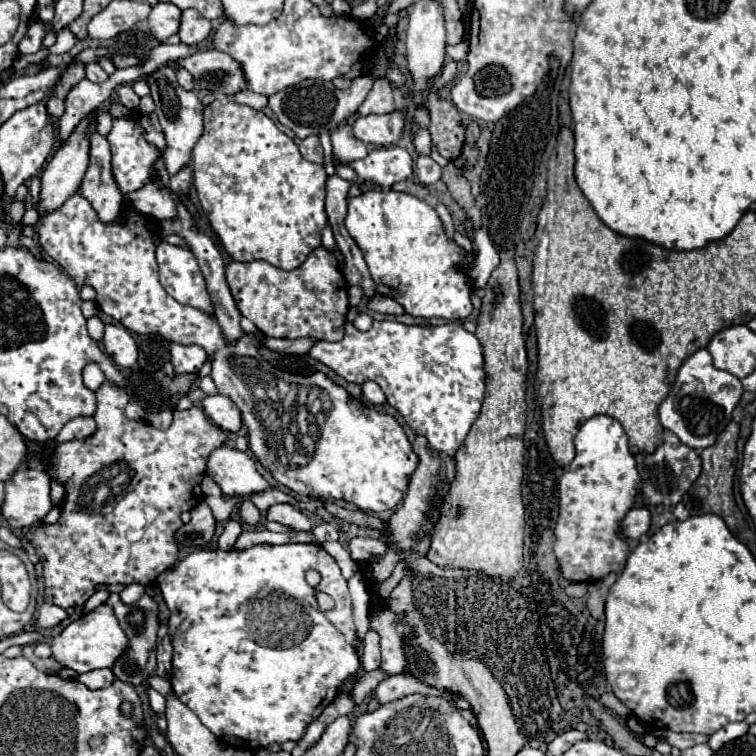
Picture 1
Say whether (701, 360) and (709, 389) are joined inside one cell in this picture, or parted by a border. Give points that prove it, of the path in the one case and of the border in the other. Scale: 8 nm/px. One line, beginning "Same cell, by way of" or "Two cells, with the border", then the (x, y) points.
Same cell, by way of (696, 368), (706, 383)

